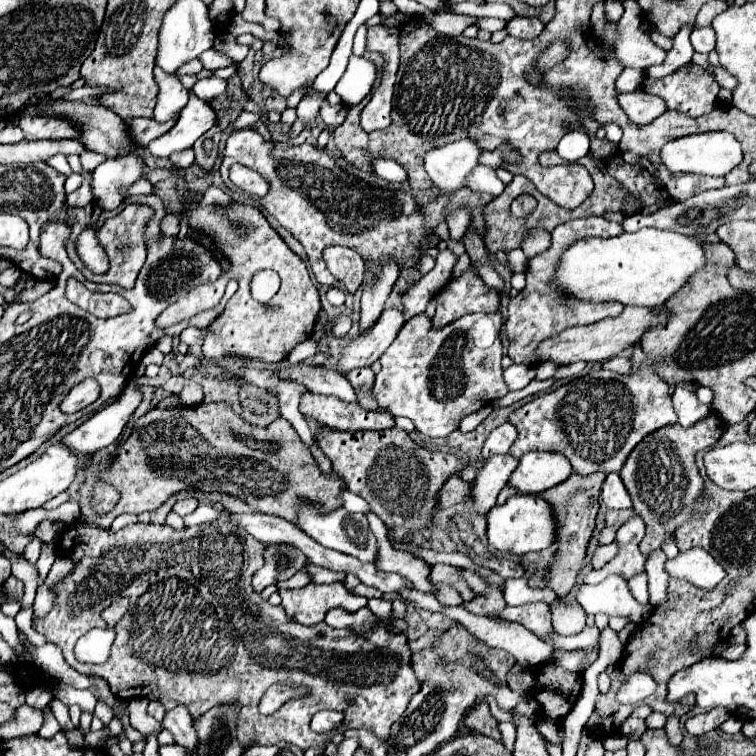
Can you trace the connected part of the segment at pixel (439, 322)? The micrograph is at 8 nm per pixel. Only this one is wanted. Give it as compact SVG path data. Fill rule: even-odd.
M471 266L461 272L461 276L451 278L437 298L437 310L431 318L435 328L443 328L457 318L473 312L497 312L501 304L501 294L493 288L487 288L485 282L471 270Z

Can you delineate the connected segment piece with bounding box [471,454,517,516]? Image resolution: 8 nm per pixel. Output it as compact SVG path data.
M497 454L485 462L477 478L471 484L473 512L485 516L495 506L499 490L507 484L511 472L517 468L517 460L511 454Z

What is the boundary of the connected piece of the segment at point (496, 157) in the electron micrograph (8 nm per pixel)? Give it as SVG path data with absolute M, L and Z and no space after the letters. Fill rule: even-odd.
M495 150L495 152L483 152L479 156L479 164L485 164L485 166L495 166L499 168L503 162L503 152L501 150Z

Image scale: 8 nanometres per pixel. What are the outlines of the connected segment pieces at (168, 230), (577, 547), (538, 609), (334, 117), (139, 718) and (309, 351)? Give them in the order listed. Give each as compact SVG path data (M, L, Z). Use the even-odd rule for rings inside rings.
M177 212L177 214L167 214L163 220L161 220L161 230L167 234L167 236L177 236L179 234L179 228L181 228L181 222L183 222L183 214Z
M595 472L589 476L579 476L579 474L571 474L565 482L561 482L559 486L553 486L551 490L543 492L543 498L547 498L547 502L553 506L555 510L555 518L557 518L557 544L559 544L559 552L557 552L557 560L555 564L549 566L549 588L559 596L565 598L571 588L575 586L575 580L581 572L581 564L585 558L585 550L587 550L587 542L591 538L591 532L595 528L595 510L597 510L597 500L599 500L599 492L601 492L601 484L605 480L605 472Z
M529 602L529 604L521 604L521 606L505 606L497 618L503 620L511 620L511 622L519 622L523 624L527 630L531 630L533 634L545 638L553 626L551 626L551 612L549 606L545 602Z
M327 98L323 100L323 106L321 106L321 118L323 118L323 122L325 122L327 126L331 126L331 128L341 126L341 122L345 120L345 116L347 116L347 106L345 106L345 104L331 106L331 104L327 102Z
M131 698L129 700L129 712L131 712L131 726L135 730L139 730L141 734L151 734L153 730L161 728L161 724L157 720L153 720L151 716L147 716L147 698Z
M309 338L309 340L301 342L299 346L295 346L295 348L291 350L291 352L287 354L287 360L289 360L291 364L297 364L297 362L303 362L303 360L311 358L315 352L317 352L317 342L315 342L313 338Z

